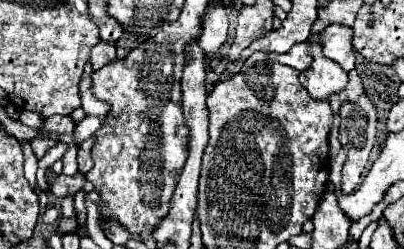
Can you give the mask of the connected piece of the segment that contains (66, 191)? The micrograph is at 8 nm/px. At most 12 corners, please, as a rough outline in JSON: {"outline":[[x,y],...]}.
{"outline":[[51,177],[51,193],[61,199],[73,197],[85,185],[85,177]]}

